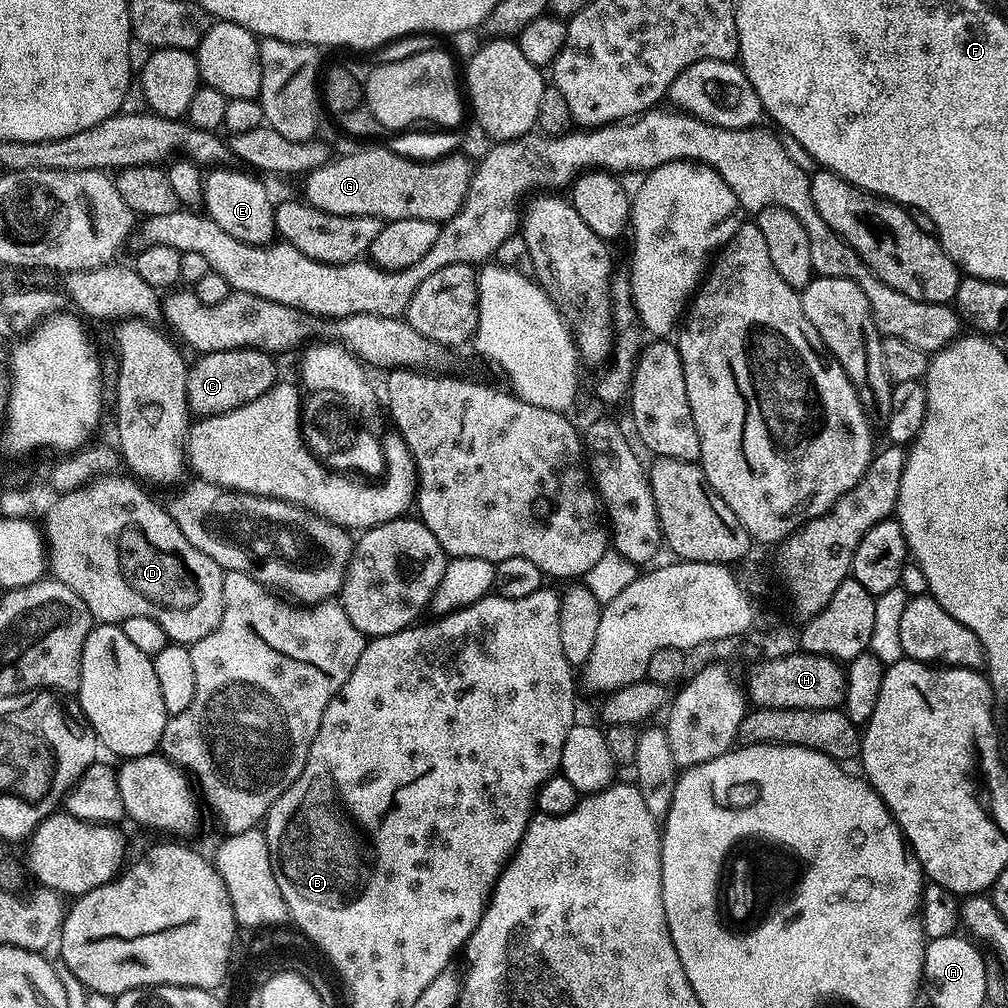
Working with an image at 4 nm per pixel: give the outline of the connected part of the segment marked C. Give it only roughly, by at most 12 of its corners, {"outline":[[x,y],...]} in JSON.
{"outline":[[235,348],[188,366],[193,417],[254,402],[278,383],[273,353]]}

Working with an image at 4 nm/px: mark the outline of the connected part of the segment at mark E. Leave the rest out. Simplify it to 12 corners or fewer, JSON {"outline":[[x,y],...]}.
{"outline":[[251,171],[204,176],[203,211],[247,244],[274,236],[274,204]]}

